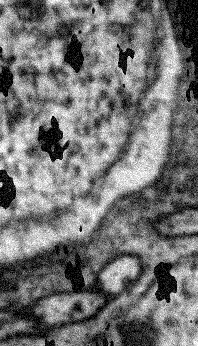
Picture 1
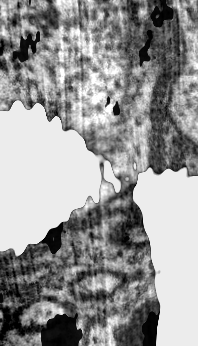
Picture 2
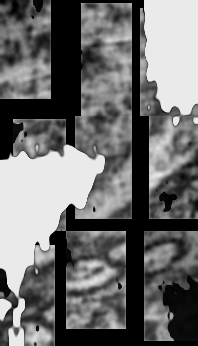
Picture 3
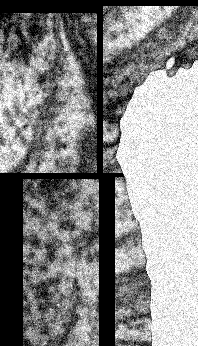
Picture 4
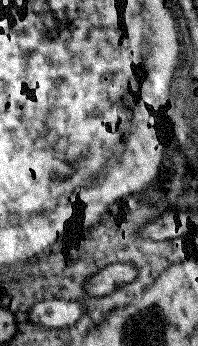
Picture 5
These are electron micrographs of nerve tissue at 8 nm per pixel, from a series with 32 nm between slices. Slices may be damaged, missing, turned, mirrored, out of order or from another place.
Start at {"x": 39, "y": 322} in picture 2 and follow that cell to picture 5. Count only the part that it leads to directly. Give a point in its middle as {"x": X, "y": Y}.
{"x": 53, "y": 314}

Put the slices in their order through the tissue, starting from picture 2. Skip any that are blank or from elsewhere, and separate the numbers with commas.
2, 5, 1, 4, 3

